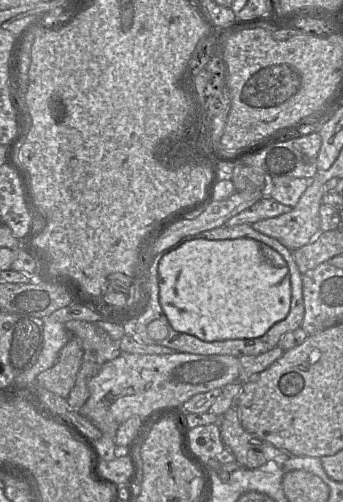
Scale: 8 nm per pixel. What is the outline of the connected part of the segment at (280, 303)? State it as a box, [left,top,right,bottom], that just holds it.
[158,239,291,342]

